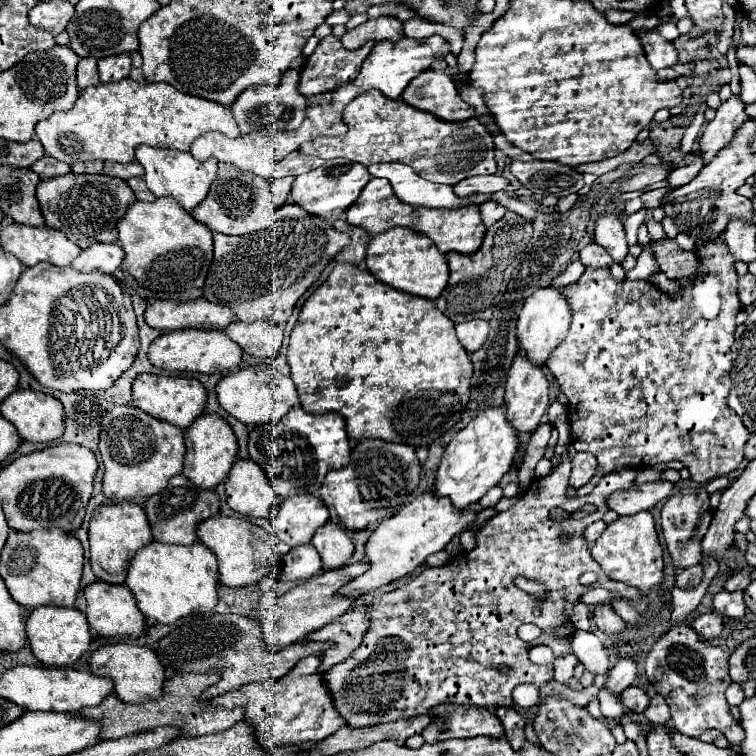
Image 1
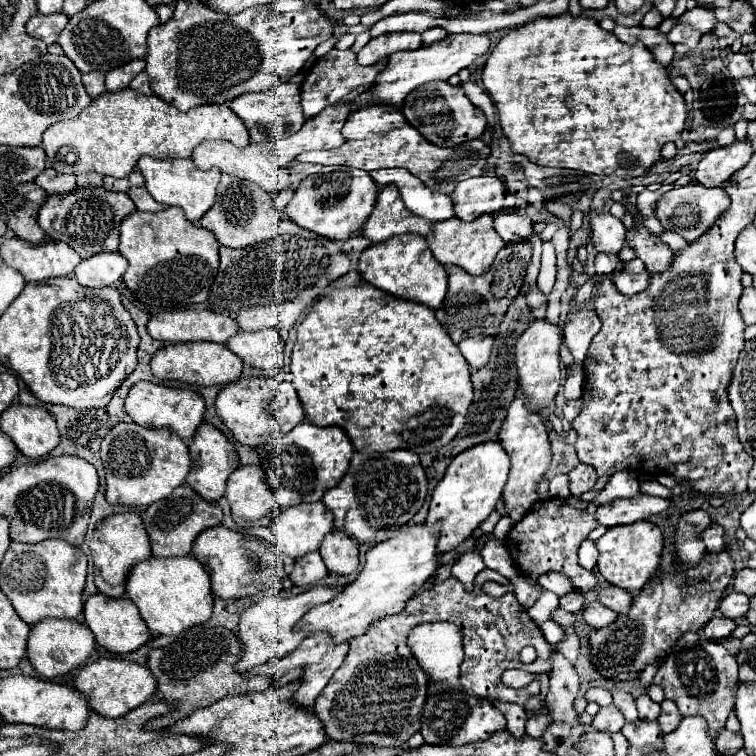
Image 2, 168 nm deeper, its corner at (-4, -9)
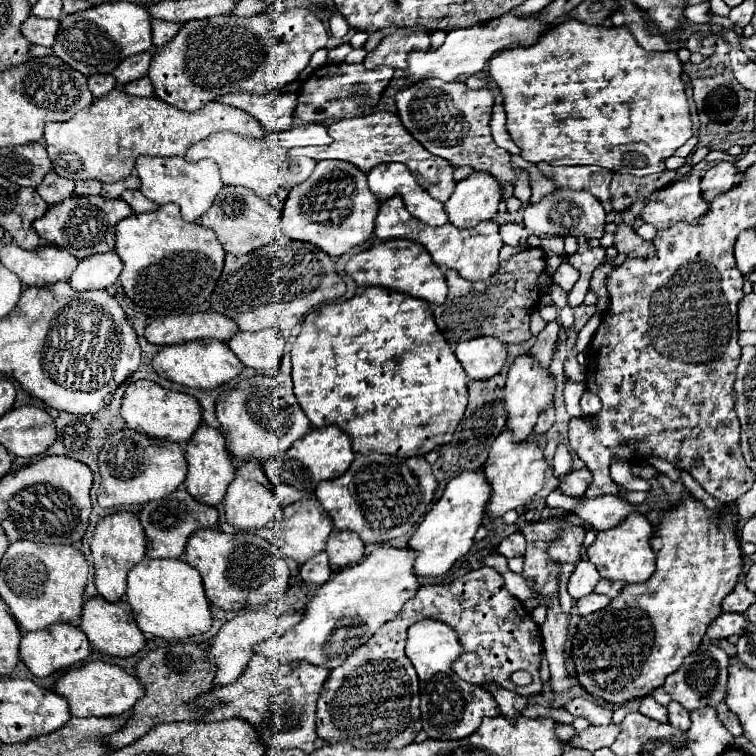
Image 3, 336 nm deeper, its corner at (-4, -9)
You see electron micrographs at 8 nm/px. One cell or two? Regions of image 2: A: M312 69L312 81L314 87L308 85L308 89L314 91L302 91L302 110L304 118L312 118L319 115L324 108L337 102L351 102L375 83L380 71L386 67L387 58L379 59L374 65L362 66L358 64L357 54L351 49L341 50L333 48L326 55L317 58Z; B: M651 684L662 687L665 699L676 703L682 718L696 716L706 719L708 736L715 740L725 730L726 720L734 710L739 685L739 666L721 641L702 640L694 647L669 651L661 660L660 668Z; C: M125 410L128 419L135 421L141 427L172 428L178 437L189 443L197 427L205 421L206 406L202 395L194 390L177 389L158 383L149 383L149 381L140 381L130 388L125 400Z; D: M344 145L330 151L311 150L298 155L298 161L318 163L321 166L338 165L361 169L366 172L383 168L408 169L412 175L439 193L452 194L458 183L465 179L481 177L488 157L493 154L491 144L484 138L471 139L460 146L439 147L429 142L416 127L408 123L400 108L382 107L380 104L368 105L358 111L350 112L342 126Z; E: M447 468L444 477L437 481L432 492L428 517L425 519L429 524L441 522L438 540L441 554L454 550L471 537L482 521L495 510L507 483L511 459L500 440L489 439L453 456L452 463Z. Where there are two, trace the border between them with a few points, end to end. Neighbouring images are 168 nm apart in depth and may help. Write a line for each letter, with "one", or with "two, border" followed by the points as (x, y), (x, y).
A: one
B: one
C: one
D: one
E: one

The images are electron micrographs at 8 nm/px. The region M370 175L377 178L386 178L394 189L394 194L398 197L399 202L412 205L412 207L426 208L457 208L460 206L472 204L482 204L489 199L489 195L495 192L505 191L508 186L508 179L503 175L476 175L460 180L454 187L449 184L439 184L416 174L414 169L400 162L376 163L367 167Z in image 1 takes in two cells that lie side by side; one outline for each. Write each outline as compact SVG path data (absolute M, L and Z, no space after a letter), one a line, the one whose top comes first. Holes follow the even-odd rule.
M400 162L376 163L367 167L370 175L386 178L394 189L399 202L412 207L426 208L457 208L472 204L482 204L489 199L489 195L473 195L458 197L449 184L439 184L416 174L414 169Z
M476 175L460 180L454 184L454 192L458 197L468 197L473 195L491 195L495 192L505 191L508 186L508 179L503 175Z

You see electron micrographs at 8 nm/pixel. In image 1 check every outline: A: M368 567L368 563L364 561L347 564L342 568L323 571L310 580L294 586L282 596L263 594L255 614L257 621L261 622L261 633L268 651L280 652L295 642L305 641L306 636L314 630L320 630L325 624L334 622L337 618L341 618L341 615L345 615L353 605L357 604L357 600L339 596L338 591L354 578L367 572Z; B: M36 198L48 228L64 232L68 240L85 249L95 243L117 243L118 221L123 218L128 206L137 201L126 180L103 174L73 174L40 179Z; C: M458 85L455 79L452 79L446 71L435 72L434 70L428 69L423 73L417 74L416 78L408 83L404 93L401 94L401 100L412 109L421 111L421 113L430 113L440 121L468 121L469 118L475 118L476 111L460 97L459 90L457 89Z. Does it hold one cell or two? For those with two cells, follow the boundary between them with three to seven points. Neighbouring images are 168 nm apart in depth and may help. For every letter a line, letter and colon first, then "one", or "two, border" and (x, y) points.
A: one
B: one
C: one

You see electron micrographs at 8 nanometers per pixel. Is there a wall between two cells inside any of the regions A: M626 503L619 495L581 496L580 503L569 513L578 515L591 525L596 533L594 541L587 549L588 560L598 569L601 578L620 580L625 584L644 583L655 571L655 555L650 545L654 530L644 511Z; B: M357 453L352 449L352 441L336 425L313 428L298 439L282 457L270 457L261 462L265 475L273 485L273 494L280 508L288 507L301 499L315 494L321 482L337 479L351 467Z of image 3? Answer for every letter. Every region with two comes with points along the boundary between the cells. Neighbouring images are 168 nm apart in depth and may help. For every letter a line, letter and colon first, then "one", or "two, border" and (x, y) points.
A: two, border (636, 507), (616, 526), (597, 531)
B: one

